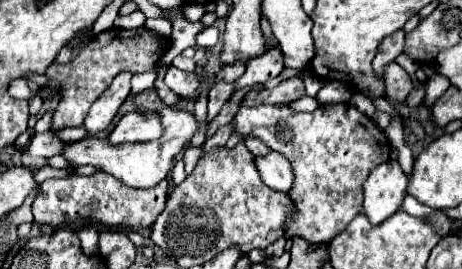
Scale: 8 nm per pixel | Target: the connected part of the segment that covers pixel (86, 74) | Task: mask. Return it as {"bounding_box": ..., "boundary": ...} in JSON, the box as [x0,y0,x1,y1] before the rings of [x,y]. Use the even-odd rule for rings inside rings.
{"bounding_box":[45,26,179,132],"boundary":[[[145,26],[135,28],[135,30],[111,28],[111,30],[105,30],[97,36],[93,36],[93,40],[85,48],[81,48],[81,52],[77,54],[77,58],[71,64],[53,64],[45,75],[47,78],[55,78],[59,82],[59,96],[61,98],[59,98],[59,106],[51,118],[51,130],[55,132],[55,130],[69,128],[69,126],[81,126],[91,104],[109,88],[111,80],[119,72],[137,74],[137,72],[155,70],[157,72],[155,88],[163,94],[163,102],[169,106],[177,106],[179,98],[175,96],[173,90],[169,90],[163,84],[163,78],[165,78],[169,66],[167,64],[161,66],[161,56],[165,54],[167,48],[169,48],[169,40]]]}

